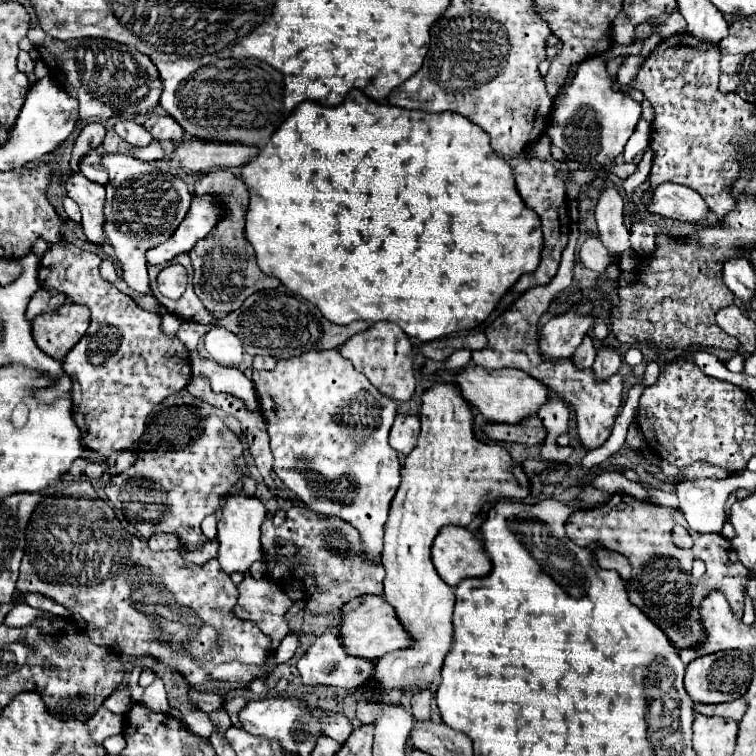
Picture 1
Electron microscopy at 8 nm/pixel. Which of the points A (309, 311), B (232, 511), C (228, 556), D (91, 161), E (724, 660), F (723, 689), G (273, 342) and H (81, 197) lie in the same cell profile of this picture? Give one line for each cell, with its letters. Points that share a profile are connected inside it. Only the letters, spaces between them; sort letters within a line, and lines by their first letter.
A G
B C
D
E F
H

